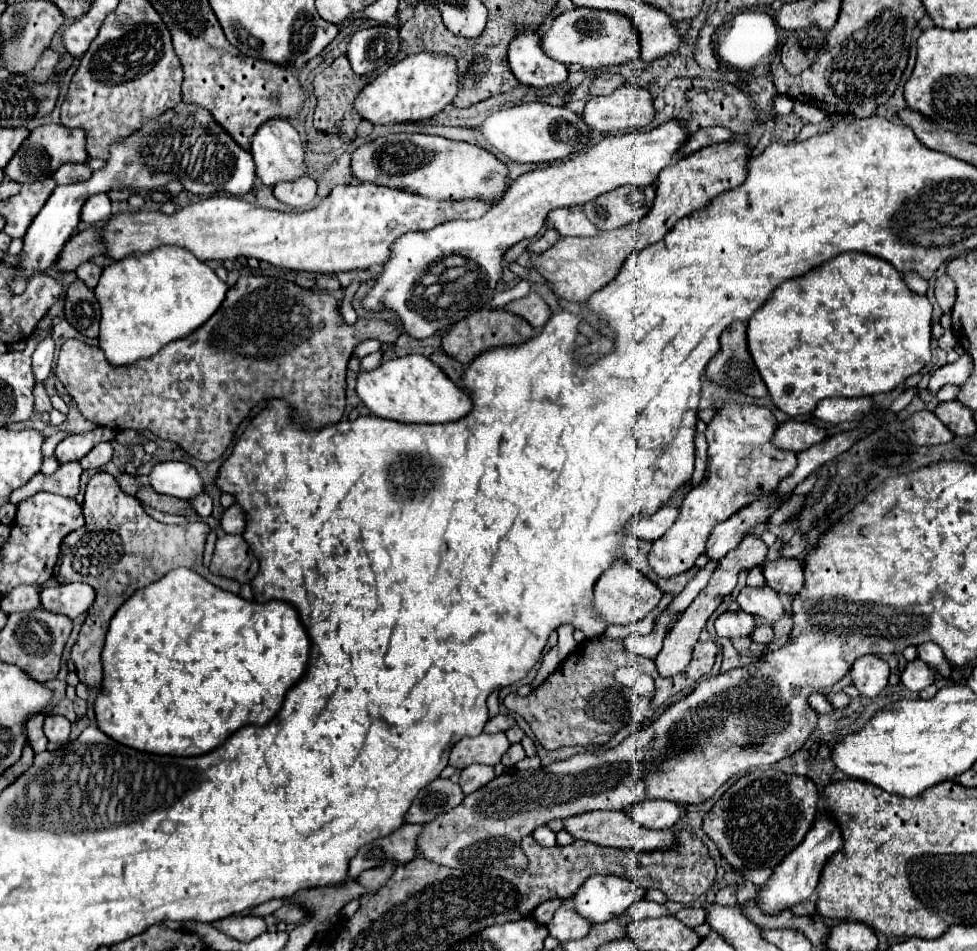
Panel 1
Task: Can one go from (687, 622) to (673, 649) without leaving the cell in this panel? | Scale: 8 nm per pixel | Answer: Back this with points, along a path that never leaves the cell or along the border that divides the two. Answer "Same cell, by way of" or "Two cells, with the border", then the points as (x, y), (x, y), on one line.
Same cell, by way of (677, 636)

